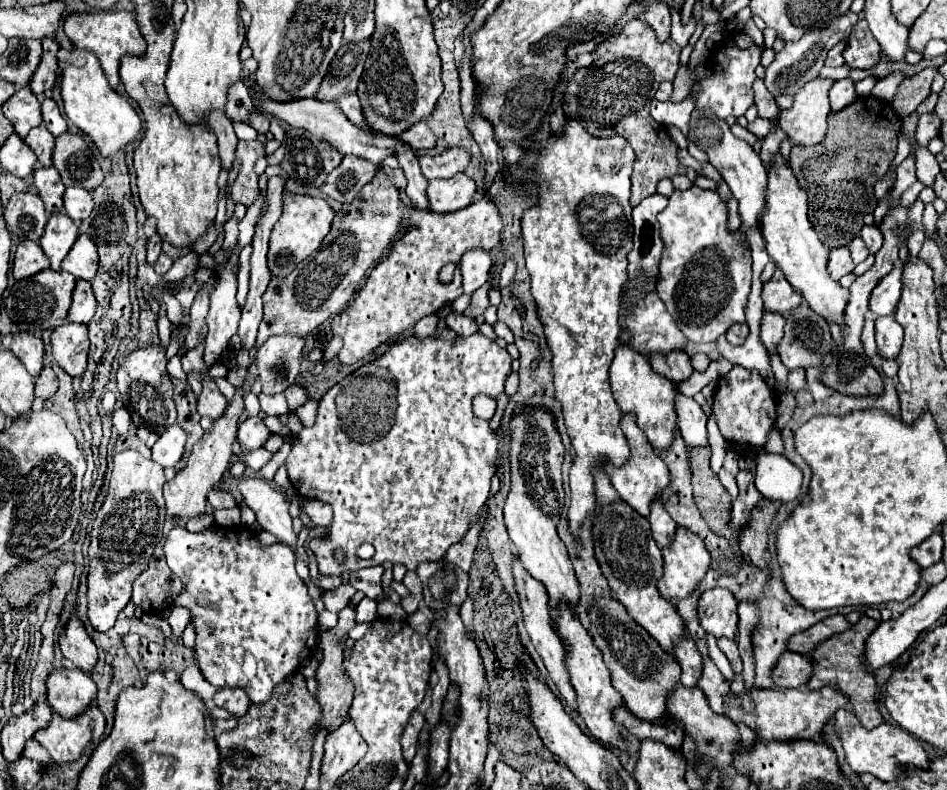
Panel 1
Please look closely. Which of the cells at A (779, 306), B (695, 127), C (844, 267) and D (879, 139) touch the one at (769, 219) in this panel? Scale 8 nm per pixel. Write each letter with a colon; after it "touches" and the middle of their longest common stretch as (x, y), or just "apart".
A: touches (790, 282)
B: touches (764, 196)
C: touches (827, 269)
D: touches (807, 207)

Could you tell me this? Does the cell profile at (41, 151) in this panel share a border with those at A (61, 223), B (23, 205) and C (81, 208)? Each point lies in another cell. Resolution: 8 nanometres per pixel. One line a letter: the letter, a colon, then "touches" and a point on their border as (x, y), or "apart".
A: apart
B: apart
C: apart

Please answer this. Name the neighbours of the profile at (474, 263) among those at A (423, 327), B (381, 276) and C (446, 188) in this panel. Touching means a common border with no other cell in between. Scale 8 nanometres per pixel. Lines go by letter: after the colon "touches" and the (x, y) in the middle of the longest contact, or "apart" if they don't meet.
A: apart
B: touches (460, 262)
C: apart

